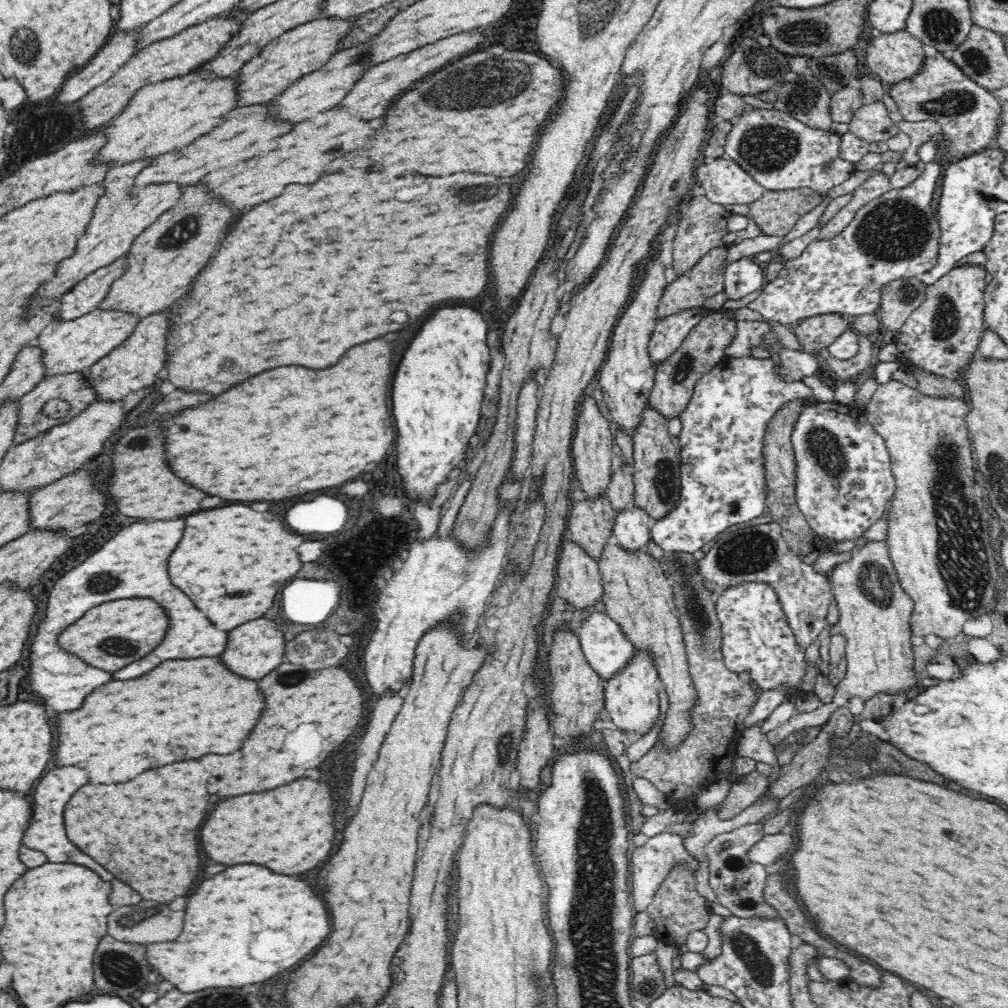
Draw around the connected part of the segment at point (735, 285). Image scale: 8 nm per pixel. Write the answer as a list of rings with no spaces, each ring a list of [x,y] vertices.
[[[743,258],[728,264],[725,270],[725,289],[728,300],[738,300],[764,284],[764,267],[754,258]]]

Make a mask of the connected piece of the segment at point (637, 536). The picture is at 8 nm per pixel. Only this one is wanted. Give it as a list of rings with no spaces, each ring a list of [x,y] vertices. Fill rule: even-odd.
[[[635,504],[634,508],[618,510],[614,520],[613,540],[626,550],[645,548],[654,523],[655,519]]]

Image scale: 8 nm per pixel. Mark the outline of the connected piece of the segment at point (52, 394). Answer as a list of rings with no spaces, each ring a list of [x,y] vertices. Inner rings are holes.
[[[75,372],[65,375],[52,375],[51,377],[43,378],[28,394],[24,394],[19,398],[18,402],[18,422],[16,422],[16,432],[14,432],[13,445],[19,445],[34,438],[37,434],[47,431],[53,426],[64,424],[71,418],[74,418],[77,414],[80,414],[84,409],[88,408],[88,405],[96,401],[94,397],[94,391],[88,387],[82,372]],[[60,399],[66,401],[70,405],[70,412],[64,416],[64,418],[44,418],[43,406],[50,402],[50,400]]]

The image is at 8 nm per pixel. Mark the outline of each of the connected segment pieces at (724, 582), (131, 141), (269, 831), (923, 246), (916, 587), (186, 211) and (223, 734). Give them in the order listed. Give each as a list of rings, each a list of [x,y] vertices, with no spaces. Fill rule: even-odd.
[[[772,521],[726,533],[717,540],[705,557],[699,560],[699,573],[704,577],[705,587],[716,596],[724,592],[726,588],[736,586],[740,582],[765,582],[772,586],[783,606],[784,614],[788,618],[789,627],[792,629],[794,637],[796,637],[798,647],[806,650],[811,644],[817,642],[820,632],[826,626],[828,606],[833,599],[832,585],[830,585],[828,574],[816,573],[811,565],[804,563],[799,558],[798,554],[787,544],[781,532],[781,526],[776,521]]]
[[[192,72],[183,77],[163,80],[136,90],[124,110],[104,125],[104,148],[96,154],[96,164],[130,164],[152,159],[188,146],[236,107],[236,81],[234,77],[202,77]]]
[[[300,778],[300,780],[290,782],[290,784],[286,784],[286,786],[278,786],[276,790],[268,790],[268,792],[260,792],[260,794],[242,794],[242,796],[238,796],[238,798],[230,798],[228,802],[218,804],[218,806],[212,810],[212,814],[208,816],[208,822],[204,822],[204,826],[200,828],[200,844],[202,844],[204,854],[206,854],[210,860],[220,862],[220,864],[228,864],[228,866],[230,866],[230,864],[248,864],[248,862],[252,862],[252,864],[268,866],[268,868],[270,868],[272,872],[276,872],[276,874],[302,874],[302,872],[312,870],[314,866],[318,866],[322,860],[330,858],[332,852],[328,852],[328,850],[332,850],[330,842],[334,842],[334,834],[336,834],[336,830],[334,830],[334,826],[332,826],[332,822],[334,822],[334,810],[336,810],[336,806],[334,806],[332,792],[330,792],[328,784],[316,782],[316,780],[308,780],[308,778]]]
[[[940,162],[925,163],[922,174],[914,182],[904,188],[891,188],[874,201],[870,201],[856,212],[850,225],[834,240],[813,241],[800,257],[787,260],[776,280],[768,283],[762,293],[748,302],[746,307],[760,312],[764,318],[776,320],[786,326],[816,314],[875,314],[880,306],[882,286],[900,278],[919,277],[936,266],[941,227],[930,202],[936,190],[936,182],[942,174],[940,168]]]
[[[893,379],[879,384],[864,410],[864,415],[866,415],[868,422],[872,423],[874,430],[884,439],[886,451],[890,455],[890,471],[892,471],[895,486],[894,494],[892,494],[888,506],[886,506],[887,509],[884,510],[887,520],[887,533],[884,540],[888,545],[889,555],[895,566],[900,584],[914,603],[914,610],[912,610],[912,616],[910,616],[911,628],[915,630],[915,634],[922,635],[923,637],[926,634],[935,634],[942,641],[960,635],[966,620],[970,620],[974,616],[982,616],[982,614],[986,614],[986,610],[990,610],[994,606],[994,602],[996,602],[996,580],[998,580],[1000,575],[998,571],[999,566],[994,557],[995,553],[990,545],[988,520],[990,520],[991,516],[982,497],[974,494],[974,486],[976,484],[974,476],[976,476],[977,469],[974,467],[975,458],[972,457],[971,437],[968,427],[964,423],[964,416],[966,416],[968,410],[970,410],[970,405],[968,405],[967,400],[954,398],[953,396],[926,396],[918,388],[908,387],[906,384]]]
[[[202,183],[187,186],[182,191],[177,205],[150,224],[140,238],[136,238],[126,254],[128,270],[110,284],[108,294],[96,309],[120,311],[142,320],[178,300],[190,288],[194,276],[210,262],[220,236],[228,224],[236,220],[236,214],[228,206],[220,204],[216,197],[212,198],[210,189]]]
[[[220,658],[172,660],[162,662],[148,674],[136,680],[108,682],[92,690],[84,706],[74,712],[58,714],[58,744],[56,766],[80,766],[88,774],[88,782],[128,782],[144,770],[164,764],[200,758],[204,754],[232,754],[238,750],[254,728],[264,708],[264,696],[258,692],[254,680],[232,674]]]

